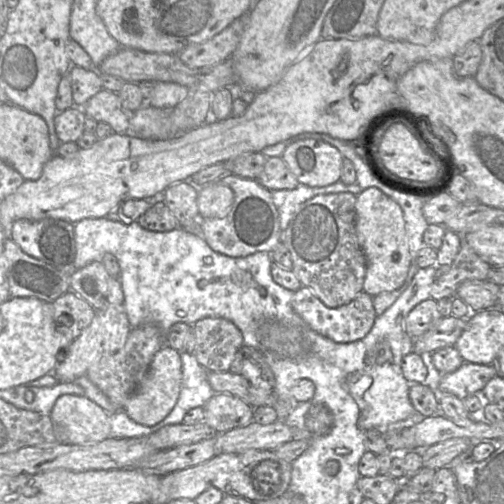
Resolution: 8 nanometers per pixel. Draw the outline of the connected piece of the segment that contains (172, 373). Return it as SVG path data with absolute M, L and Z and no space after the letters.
M164 345L154 356L145 378L128 398L124 411L138 424L153 426L162 421L174 408L181 390L182 361L180 352Z

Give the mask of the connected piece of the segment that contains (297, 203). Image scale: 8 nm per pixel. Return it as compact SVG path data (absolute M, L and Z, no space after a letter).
M300 184L292 190L275 190L271 191L273 203L279 215L280 228L284 231L294 213L305 202L316 196L340 193L340 191L332 190L319 194L319 190L312 190L312 187Z

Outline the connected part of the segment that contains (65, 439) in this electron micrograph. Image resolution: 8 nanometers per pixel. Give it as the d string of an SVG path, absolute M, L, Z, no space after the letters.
M85 395L60 396L50 414L57 443L86 445L109 438L108 414Z

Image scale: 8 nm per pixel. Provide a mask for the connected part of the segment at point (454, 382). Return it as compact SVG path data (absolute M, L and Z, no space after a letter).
M464 362L456 371L442 374L439 392L447 392L461 400L482 391L498 375L496 364L482 365Z

